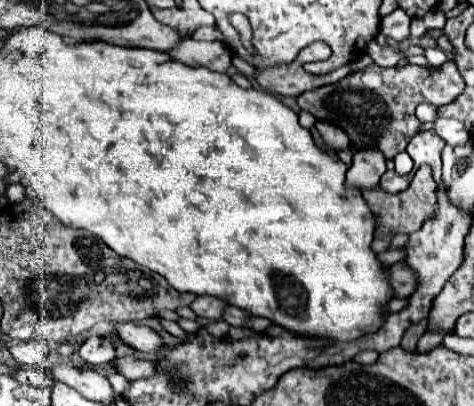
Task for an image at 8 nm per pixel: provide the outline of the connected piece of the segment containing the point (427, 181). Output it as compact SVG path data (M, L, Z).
M427 165L419 167L411 185L397 193L397 195L389 195L385 191L381 191L381 187L375 187L375 189L369 189L367 193L363 193L363 199L365 203L369 205L371 213L375 215L375 221L377 221L377 229L375 229L375 237L393 237L393 235L399 235L399 233L413 233L417 231L423 221L427 219L427 215L431 215L431 211L435 209L435 181L431 177L431 169Z

